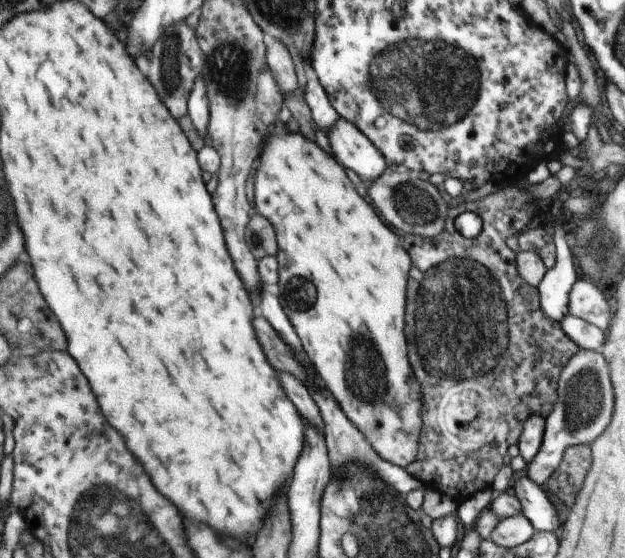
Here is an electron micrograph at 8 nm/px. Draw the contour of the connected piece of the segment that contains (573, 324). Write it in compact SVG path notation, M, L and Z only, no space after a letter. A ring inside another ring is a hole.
M566 315L558 325L566 337L573 341L580 350L600 352L605 342L603 331L600 331L594 324L586 323L573 315Z

